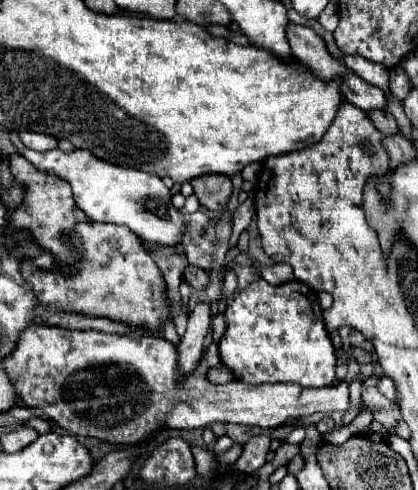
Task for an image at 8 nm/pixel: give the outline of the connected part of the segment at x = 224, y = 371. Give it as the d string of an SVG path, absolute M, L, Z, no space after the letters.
M214 366L214 368L210 368L208 370L208 374L206 374L206 378L210 380L210 382L214 382L214 384L226 384L226 382L230 382L232 380L232 372L226 368L226 366Z

